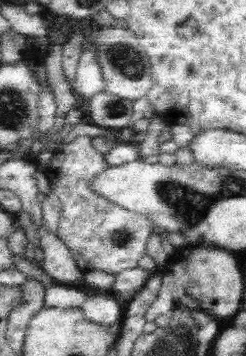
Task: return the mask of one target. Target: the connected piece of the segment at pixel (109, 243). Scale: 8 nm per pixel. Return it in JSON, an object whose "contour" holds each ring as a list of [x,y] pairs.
{"contour":[[[82,135],[68,144],[63,144],[62,149],[54,152],[51,161],[46,164],[48,169],[45,170],[45,175],[48,177],[52,193],[58,197],[62,206],[62,218],[59,220],[57,235],[72,253],[72,257],[78,263],[78,268],[84,272],[103,270],[110,274],[116,274],[126,269],[138,267],[140,258],[147,254],[148,240],[154,234],[154,230],[150,220],[122,209],[91,189],[91,182],[110,167],[104,155],[94,149],[92,139],[90,136]]]}

